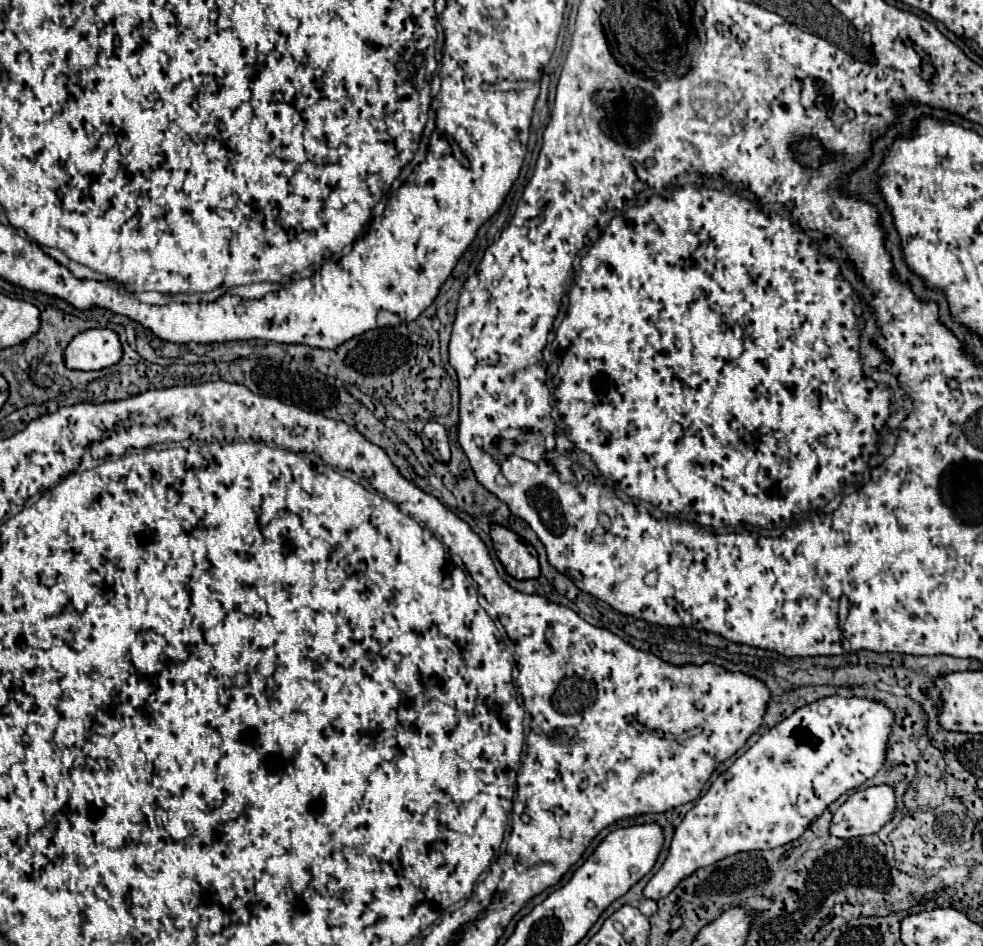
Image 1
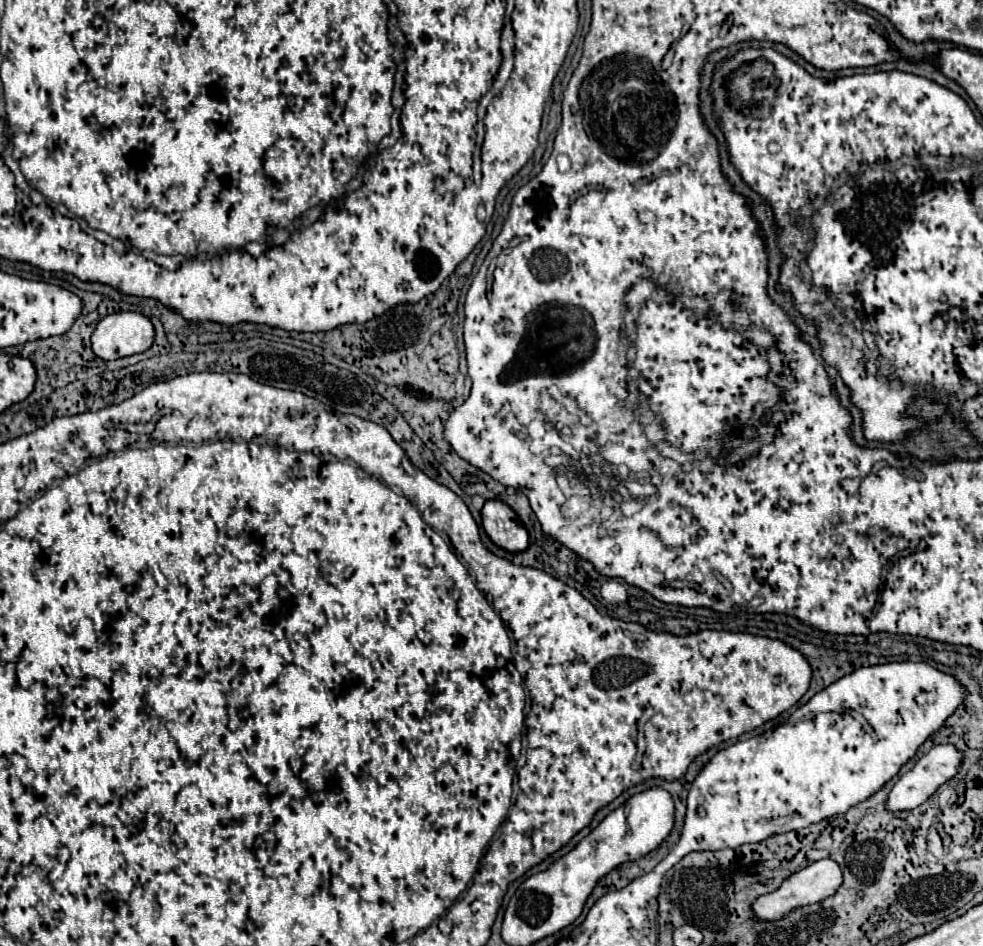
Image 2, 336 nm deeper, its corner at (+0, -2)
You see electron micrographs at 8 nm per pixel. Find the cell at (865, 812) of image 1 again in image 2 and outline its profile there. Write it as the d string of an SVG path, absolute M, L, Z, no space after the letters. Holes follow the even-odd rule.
M933 746L891 788L891 792L887 796L887 802L885 802L885 808L889 812L903 812L903 810L913 810L913 808L921 806L941 784L945 784L947 780L951 780L957 774L959 764L961 764L961 758L963 758L963 754L955 746Z

